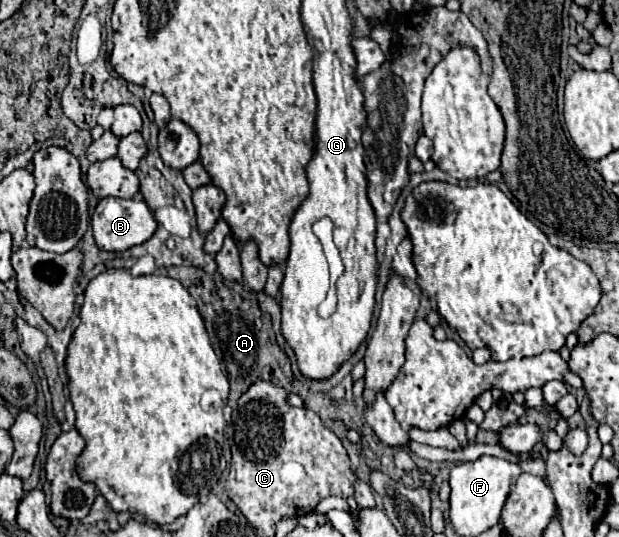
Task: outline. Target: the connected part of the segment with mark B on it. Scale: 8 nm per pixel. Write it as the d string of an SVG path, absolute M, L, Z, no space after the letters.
M102 198L92 216L92 230L94 230L94 238L100 250L112 250L112 252L128 250L152 238L156 228L158 228L158 222L154 218L154 212L142 198L130 198L130 200Z

